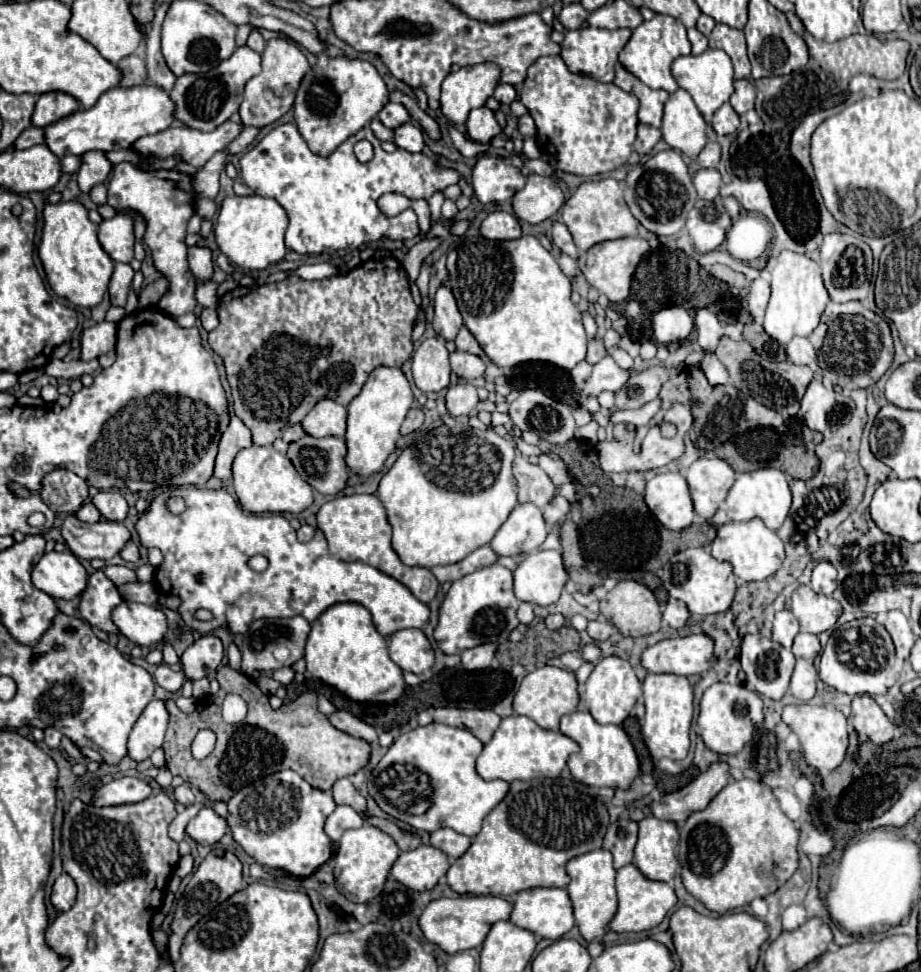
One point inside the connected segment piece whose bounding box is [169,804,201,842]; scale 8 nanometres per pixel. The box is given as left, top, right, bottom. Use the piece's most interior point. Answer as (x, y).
(177, 829)

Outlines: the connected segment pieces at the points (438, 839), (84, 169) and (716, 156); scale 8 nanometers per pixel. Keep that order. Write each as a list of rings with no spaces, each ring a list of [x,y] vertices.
[[[449,828],[431,832],[431,846],[443,850],[453,860],[457,860],[457,858],[461,858],[461,854],[465,854],[465,850],[469,848],[469,842],[473,842],[469,836],[463,836]]]
[[[93,150],[93,152],[83,154],[81,166],[79,166],[79,172],[77,172],[79,188],[83,192],[89,192],[91,186],[105,182],[105,178],[111,174],[111,168],[113,168],[113,164],[107,160],[105,152]]]
[[[707,142],[701,154],[697,156],[701,168],[715,168],[721,160],[721,144],[719,142]]]

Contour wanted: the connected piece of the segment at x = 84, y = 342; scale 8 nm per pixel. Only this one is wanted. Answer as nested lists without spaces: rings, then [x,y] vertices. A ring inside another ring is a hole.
[[[101,322],[87,330],[81,336],[81,360],[93,360],[101,354],[107,354],[115,348],[117,342],[117,324],[115,322]]]

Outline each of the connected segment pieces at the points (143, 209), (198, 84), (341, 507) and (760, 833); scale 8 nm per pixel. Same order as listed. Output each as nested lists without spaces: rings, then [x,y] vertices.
[[[121,162],[113,168],[113,178],[109,184],[107,204],[111,204],[115,210],[133,208],[147,220],[145,244],[153,252],[157,270],[161,270],[171,282],[169,292],[163,294],[157,306],[161,312],[165,312],[171,318],[179,318],[187,312],[193,312],[193,308],[197,306],[195,300],[197,278],[193,278],[193,272],[187,266],[187,246],[185,246],[187,222],[193,214],[193,196],[195,194],[191,186],[191,176],[173,170],[145,172],[127,162]]]
[[[239,46],[227,60],[219,62],[217,68],[205,74],[183,74],[175,80],[171,90],[171,98],[177,104],[175,118],[181,120],[189,128],[197,128],[201,132],[211,132],[219,124],[231,118],[239,110],[239,102],[243,98],[243,88],[249,78],[261,72],[261,54],[249,50],[249,46]]]
[[[353,494],[343,498],[333,498],[321,506],[317,512],[317,524],[325,532],[325,538],[329,542],[329,554],[343,562],[365,562],[387,576],[393,576],[395,580],[403,582],[415,598],[429,604],[437,594],[437,578],[429,568],[419,566],[405,566],[397,552],[391,546],[391,526],[385,514],[385,506],[375,494]]]
[[[751,778],[733,780],[709,802],[705,810],[693,812],[685,820],[685,826],[681,828],[679,864],[683,866],[681,868],[683,884],[687,892],[697,900],[701,900],[705,908],[711,912],[725,914],[729,910],[743,908],[751,904],[751,900],[755,898],[775,892],[793,876],[793,872],[799,866],[797,842],[799,842],[797,826],[783,814],[779,800],[773,796],[773,790],[767,784]]]

